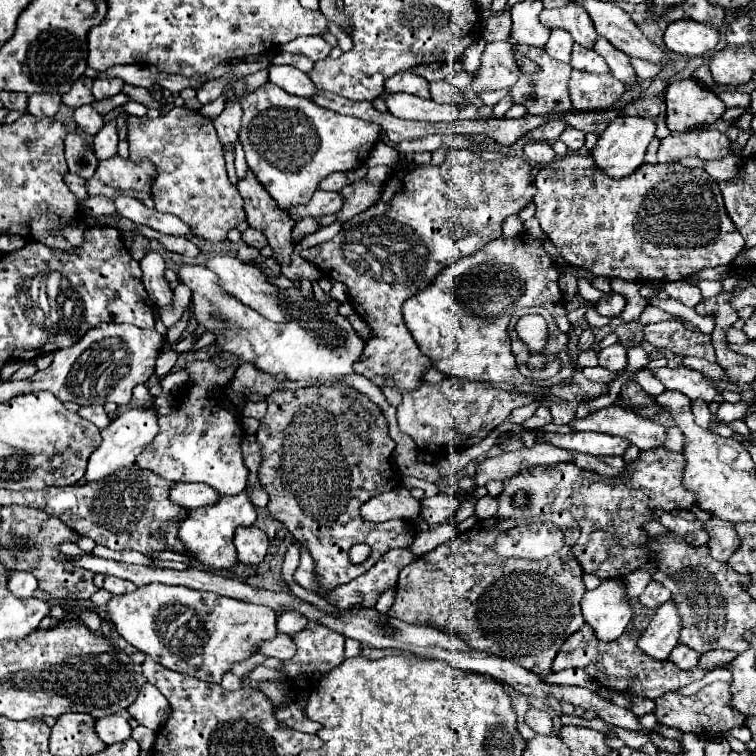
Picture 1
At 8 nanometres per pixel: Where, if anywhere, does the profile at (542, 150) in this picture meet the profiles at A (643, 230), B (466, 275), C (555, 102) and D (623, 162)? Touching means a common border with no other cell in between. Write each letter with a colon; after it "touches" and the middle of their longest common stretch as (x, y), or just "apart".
A: touches (549, 163)
B: apart
C: apart
D: apart

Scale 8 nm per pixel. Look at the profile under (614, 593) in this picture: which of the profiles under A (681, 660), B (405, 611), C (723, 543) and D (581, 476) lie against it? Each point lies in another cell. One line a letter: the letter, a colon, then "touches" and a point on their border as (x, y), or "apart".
A: apart
B: touches (580, 607)
C: apart
D: touches (609, 579)

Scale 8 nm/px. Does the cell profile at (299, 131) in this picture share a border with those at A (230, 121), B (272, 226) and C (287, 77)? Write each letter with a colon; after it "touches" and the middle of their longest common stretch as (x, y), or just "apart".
A: touches (240, 118)
B: touches (266, 190)
C: touches (287, 91)

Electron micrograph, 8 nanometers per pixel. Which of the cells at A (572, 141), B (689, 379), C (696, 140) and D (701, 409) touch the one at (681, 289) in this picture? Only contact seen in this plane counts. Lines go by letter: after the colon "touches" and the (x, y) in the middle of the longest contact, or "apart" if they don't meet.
A: apart
B: apart
C: apart
D: apart

